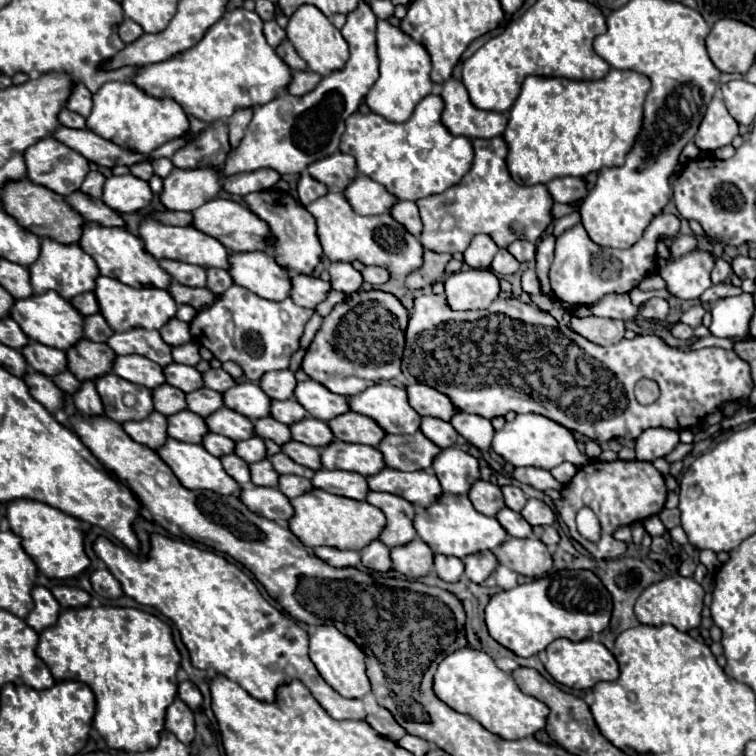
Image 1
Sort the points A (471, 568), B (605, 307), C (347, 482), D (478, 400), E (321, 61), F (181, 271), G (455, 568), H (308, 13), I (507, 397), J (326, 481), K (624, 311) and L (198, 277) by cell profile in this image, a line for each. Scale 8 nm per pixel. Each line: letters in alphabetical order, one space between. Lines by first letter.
A
B K
C J
D I
E H
F L
G

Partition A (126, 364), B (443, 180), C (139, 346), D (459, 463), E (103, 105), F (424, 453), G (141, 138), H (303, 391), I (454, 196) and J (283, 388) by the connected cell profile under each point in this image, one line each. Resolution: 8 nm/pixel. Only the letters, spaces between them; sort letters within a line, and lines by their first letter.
A
B
C
D
E G
F
H
I
J

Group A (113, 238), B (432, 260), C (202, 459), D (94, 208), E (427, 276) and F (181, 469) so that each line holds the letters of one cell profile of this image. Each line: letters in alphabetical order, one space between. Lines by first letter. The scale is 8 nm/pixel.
A
B E
C F
D

